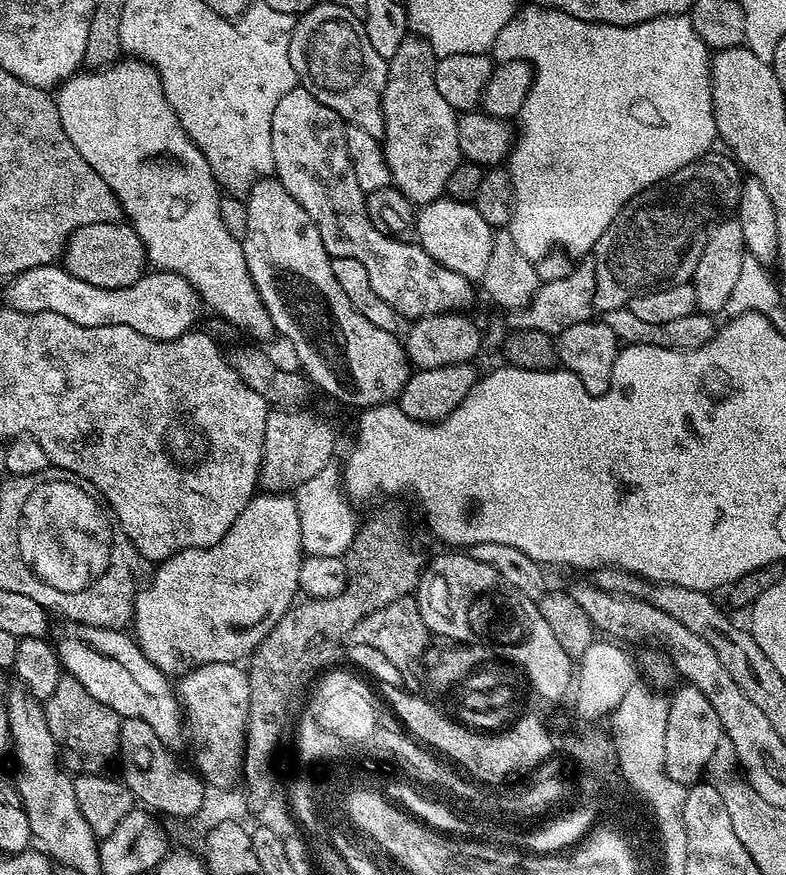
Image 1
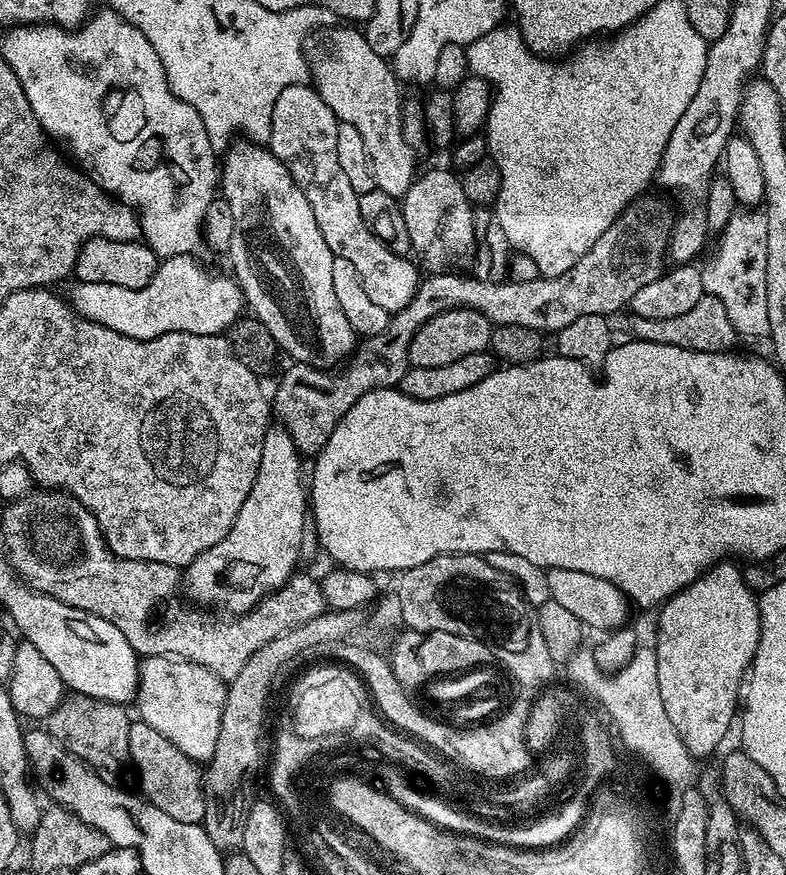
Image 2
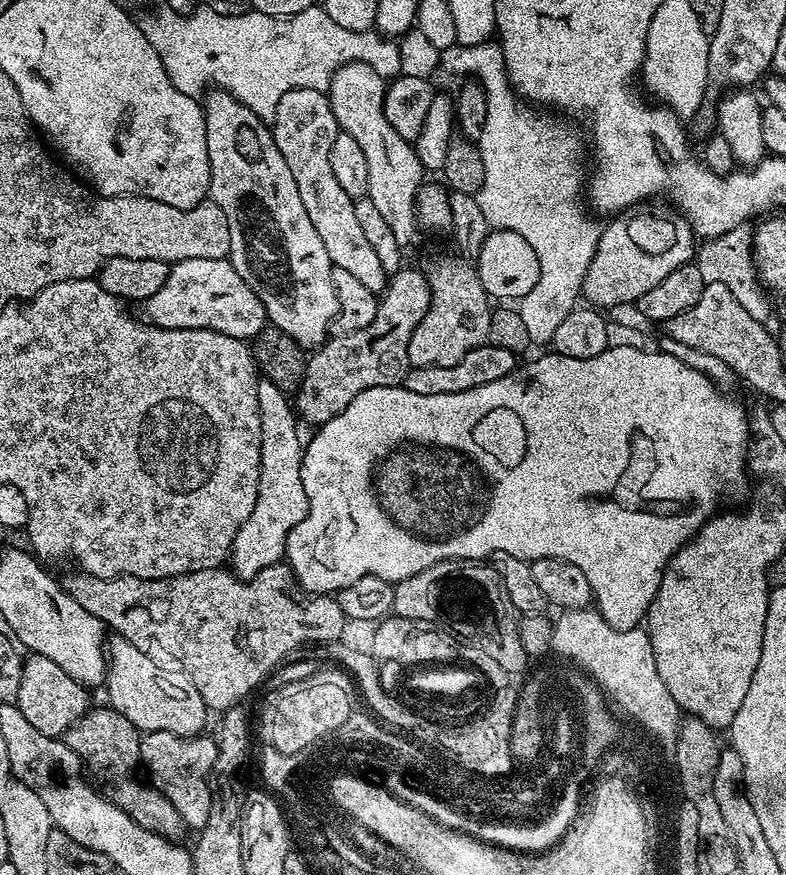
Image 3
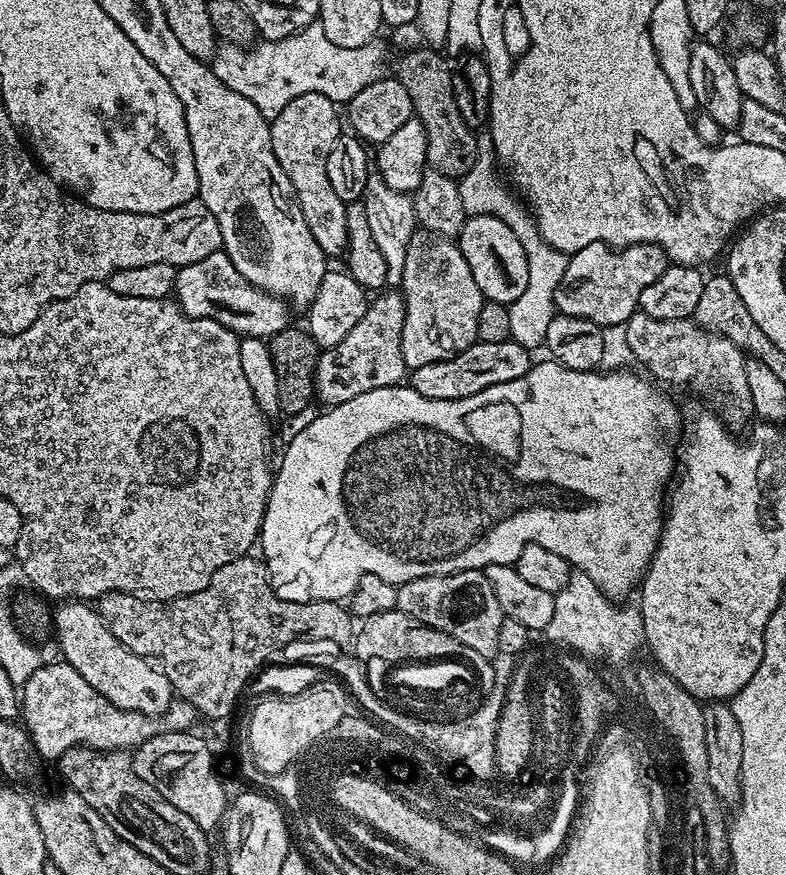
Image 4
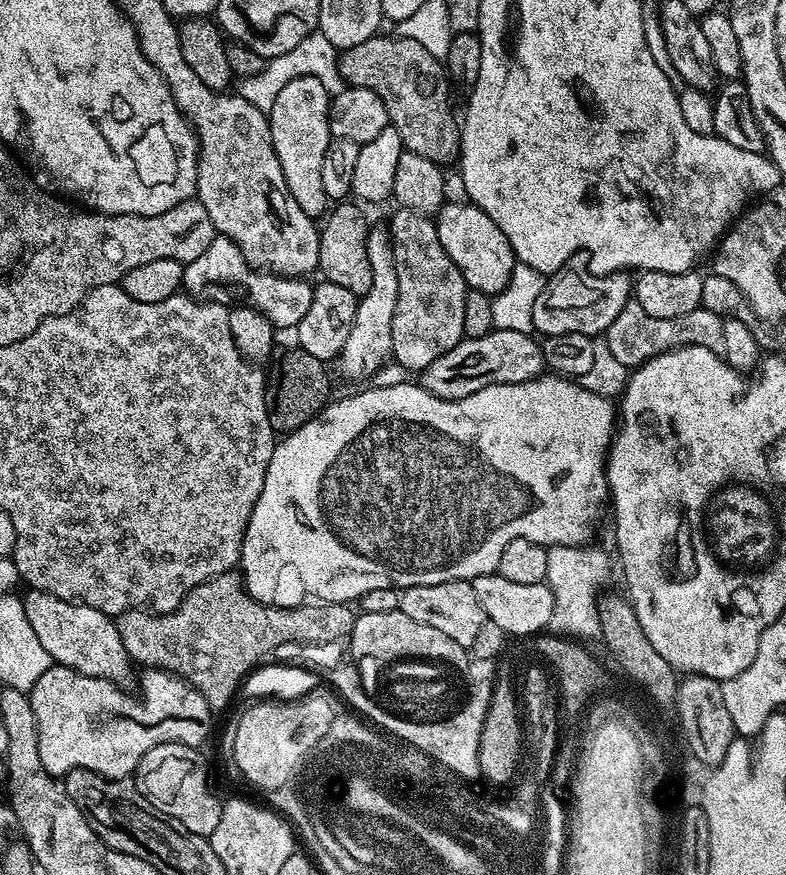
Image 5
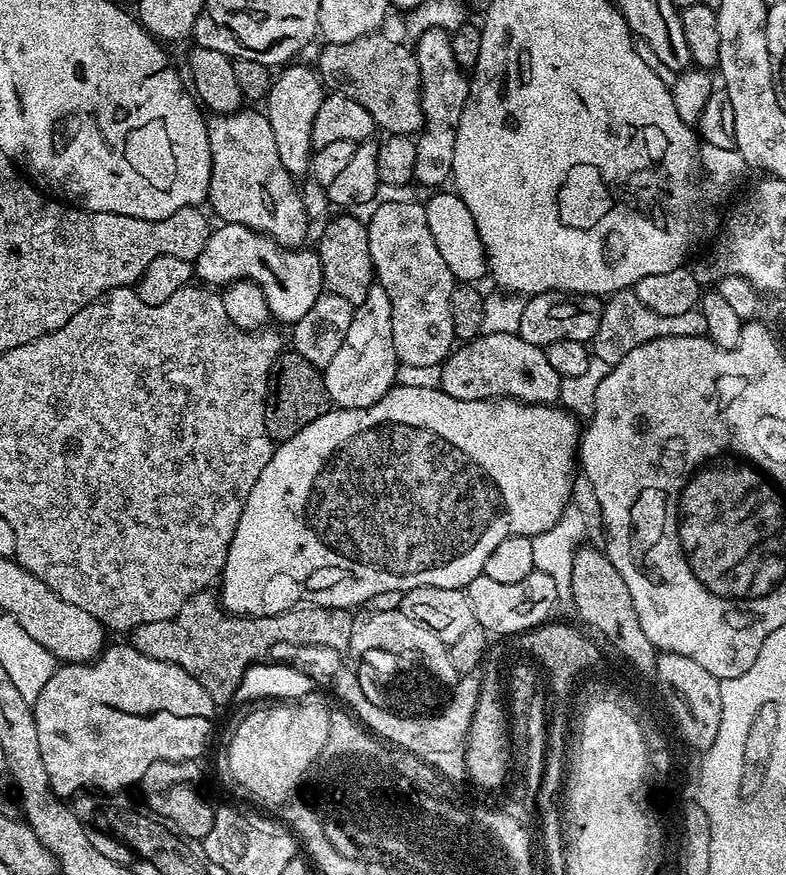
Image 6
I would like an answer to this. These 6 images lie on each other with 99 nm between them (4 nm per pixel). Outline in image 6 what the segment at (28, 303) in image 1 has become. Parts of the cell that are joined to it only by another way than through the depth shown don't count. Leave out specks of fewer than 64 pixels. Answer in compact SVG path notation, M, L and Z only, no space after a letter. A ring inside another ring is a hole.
M221 223L220 228L213 227L208 234L206 246L202 246L202 254L194 261L194 276L197 281L203 282L208 286L227 286L233 280L253 280L262 290L262 294L268 303L269 313L276 316L285 326L291 326L318 302L321 292L325 291L324 267L320 264L319 255L312 252L308 246L298 248L279 247L275 240L270 236L264 236L261 232L256 232L253 228L247 228L244 224L225 224Z

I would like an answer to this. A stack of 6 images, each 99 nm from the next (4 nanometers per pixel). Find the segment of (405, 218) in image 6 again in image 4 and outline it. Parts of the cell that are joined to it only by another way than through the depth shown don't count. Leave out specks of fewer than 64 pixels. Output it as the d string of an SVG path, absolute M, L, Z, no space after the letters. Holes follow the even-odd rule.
M416 231L406 246L406 266L402 266L399 287L404 297L402 358L405 369L427 366L430 362L446 362L446 358L454 358L471 344L477 343L478 316L485 298L482 290L478 290L478 282L474 282L474 274L470 274L470 266L466 266L466 258L462 258L459 243L453 237L437 232Z

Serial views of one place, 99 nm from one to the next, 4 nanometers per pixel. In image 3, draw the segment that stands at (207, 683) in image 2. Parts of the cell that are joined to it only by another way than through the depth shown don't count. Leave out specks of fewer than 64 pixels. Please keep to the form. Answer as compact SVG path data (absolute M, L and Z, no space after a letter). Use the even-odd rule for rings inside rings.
M116 638L110 644L110 671L106 677L107 703L122 714L135 728L145 732L169 732L175 736L196 738L210 717L189 673L172 668L159 668L137 645Z

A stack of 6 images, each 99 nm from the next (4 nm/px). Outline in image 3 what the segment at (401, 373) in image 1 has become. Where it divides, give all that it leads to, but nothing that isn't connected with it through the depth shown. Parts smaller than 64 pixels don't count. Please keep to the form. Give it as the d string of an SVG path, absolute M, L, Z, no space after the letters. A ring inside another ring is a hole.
M212 90L207 93L207 96L208 101L205 99L202 107L204 109L206 150L208 151L208 161L210 162L208 196L218 206L222 206L223 213L226 214L226 220L230 225L229 260L238 271L239 277L250 286L251 290L262 302L267 321L273 327L282 330L301 348L315 350L329 339L330 331L328 332L328 327L334 324L340 310L337 292L334 290L334 282L332 281L334 265L330 254L326 254L326 246L322 242L322 237L318 234L318 230L314 230L314 222L310 222L310 214L306 214L306 206L302 206L302 194L298 194L298 185L294 182L294 174L290 174L290 166L286 166L286 158L282 158L282 150L278 150L278 146L274 142L271 127L265 121L259 120L245 104L238 102L228 92Z

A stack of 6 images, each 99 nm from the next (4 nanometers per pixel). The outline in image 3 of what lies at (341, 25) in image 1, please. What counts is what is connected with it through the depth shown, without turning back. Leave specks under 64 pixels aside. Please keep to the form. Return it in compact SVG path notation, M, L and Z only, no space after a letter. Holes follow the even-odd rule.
M353 62L339 68L332 75L332 81L328 83L326 95L334 110L334 118L340 126L340 131L350 134L350 138L354 138L354 142L358 142L358 146L362 146L362 154L366 154L366 174L368 175L366 199L374 202L374 206L382 213L382 218L386 218L386 226L390 226L394 238L401 246L408 246L412 240L412 235L415 234L416 230L418 231L416 195L422 185L420 175L425 175L426 169L416 156L415 147L409 141L404 140L402 134L398 134L398 130L394 130L390 126L384 113L385 91L385 77L378 75L374 69L366 64Z

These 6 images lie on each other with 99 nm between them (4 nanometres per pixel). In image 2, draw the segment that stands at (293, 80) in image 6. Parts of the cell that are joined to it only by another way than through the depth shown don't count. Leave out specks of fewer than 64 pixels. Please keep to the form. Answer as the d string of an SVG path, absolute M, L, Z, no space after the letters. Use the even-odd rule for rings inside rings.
M307 83L295 84L294 86L286 86L286 90L282 90L282 94L278 94L278 102L274 102L274 118L272 119L272 129L270 130L270 138L268 139L267 147L272 153L279 158L286 166L286 170L290 170L290 174L294 178L294 182L302 190L302 194L306 194L306 202L310 202L310 210L314 210L314 219L318 222L318 230L322 230L322 238L326 238L326 246L330 246L333 256L341 256L346 258L354 266L354 270L358 270L358 274L362 278L362 286L366 286L366 290L370 294L371 300L382 306L382 310L386 310L389 314L402 310L416 294L416 289L419 288L422 279L421 273L416 273L416 268L411 264L411 259L408 256L400 256L396 252L391 252L386 244L378 239L368 229L368 224L362 218L362 210L360 209L360 195L354 190L354 186L350 186L350 182L346 178L346 173L342 171L342 165L338 163L338 126L340 121L330 110L330 106L326 106L326 102L316 92L315 88Z

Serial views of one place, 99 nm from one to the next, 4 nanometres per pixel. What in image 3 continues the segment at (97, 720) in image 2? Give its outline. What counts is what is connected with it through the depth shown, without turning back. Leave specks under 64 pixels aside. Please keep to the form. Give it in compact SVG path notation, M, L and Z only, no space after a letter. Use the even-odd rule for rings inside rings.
M111 706L103 707L89 707L84 715L79 716L64 733L62 737L64 744L70 746L70 750L74 750L74 754L78 754L81 765L87 771L89 768L102 783L108 784L112 780L110 799L113 804L125 810L140 808L141 816L138 816L138 823L141 826L149 828L152 832L157 832L159 836L180 838L176 836L186 832L185 822L178 814L178 810L174 810L174 806L170 806L170 802L164 795L155 790L149 791L147 787L145 787L146 789L136 789L122 773L116 772L116 768L128 768L131 764L134 766L140 764L140 737L142 733L125 716L115 712Z

